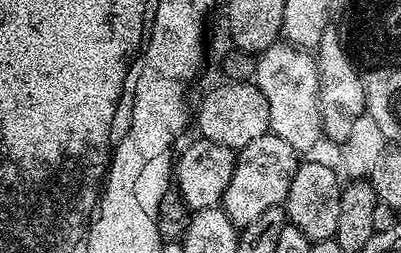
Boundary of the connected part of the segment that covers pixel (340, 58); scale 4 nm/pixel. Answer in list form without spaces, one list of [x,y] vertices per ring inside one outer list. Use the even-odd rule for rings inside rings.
[[[325,26],[320,44],[314,48],[316,71],[320,75],[320,130],[323,138],[333,139],[336,145],[344,144],[350,137],[350,129],[354,121],[366,111],[364,102],[364,82],[360,79],[360,73],[356,69],[355,62],[344,47],[340,44],[340,35],[335,31],[335,26]]]

